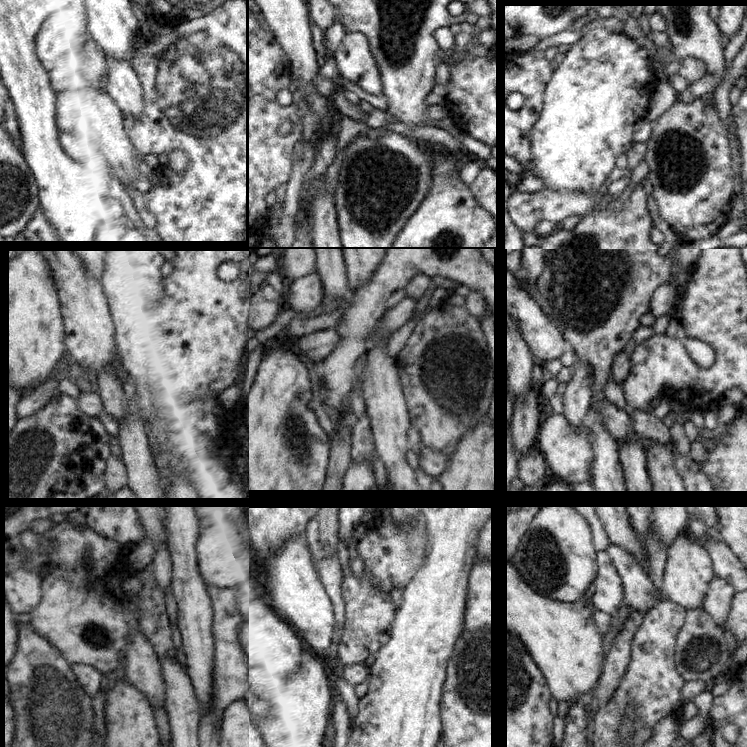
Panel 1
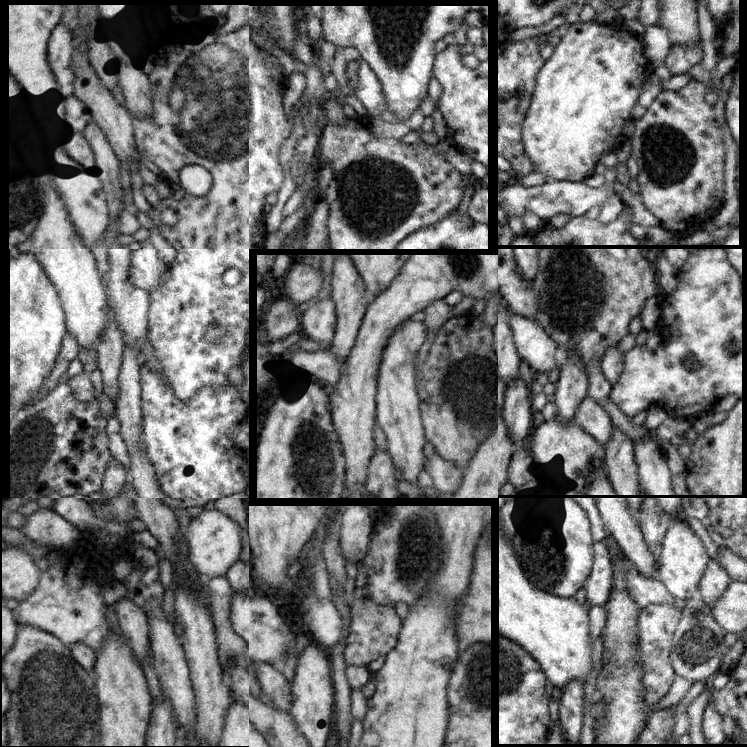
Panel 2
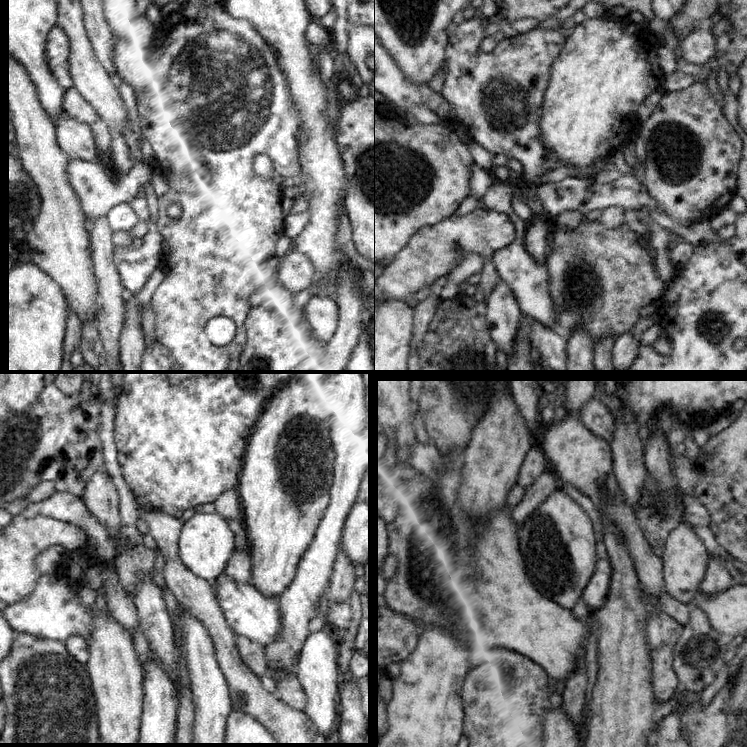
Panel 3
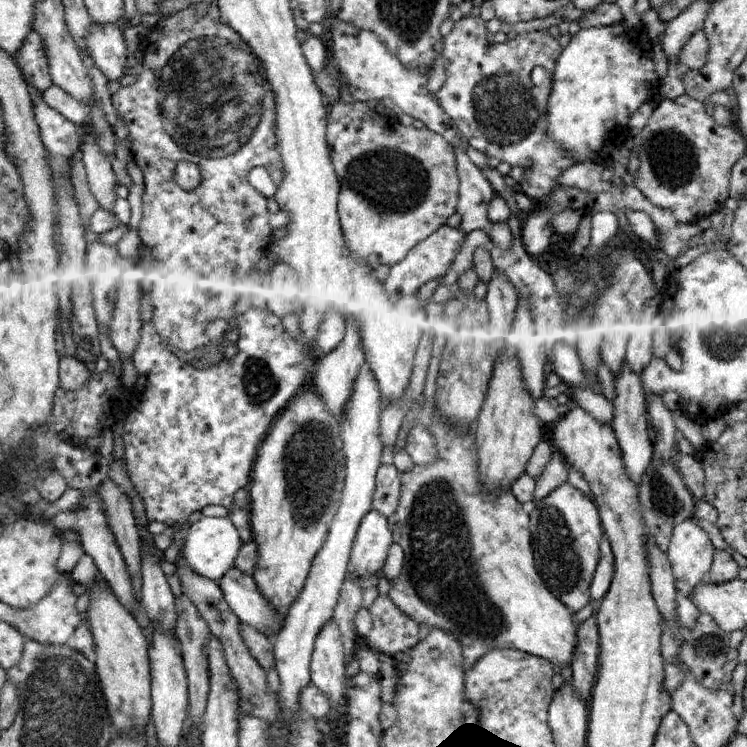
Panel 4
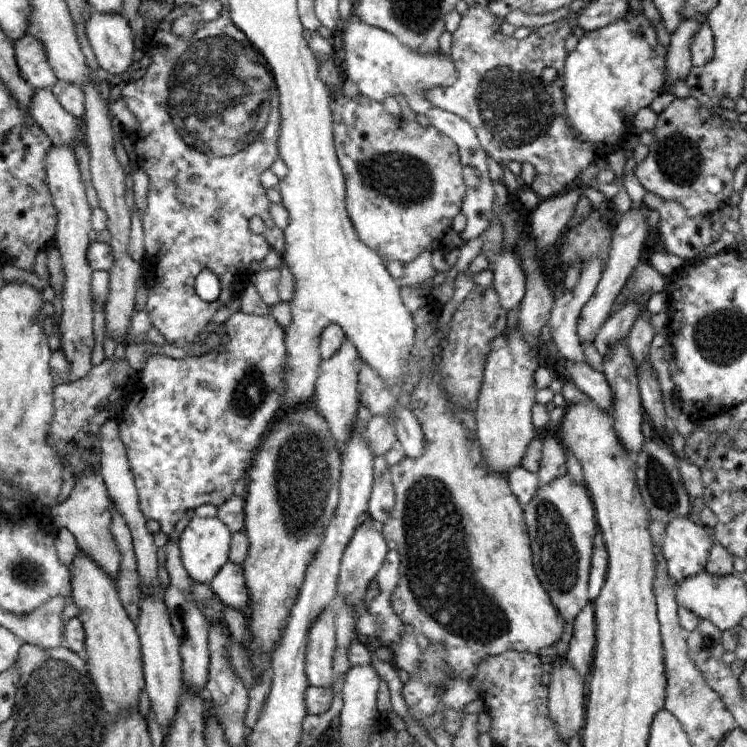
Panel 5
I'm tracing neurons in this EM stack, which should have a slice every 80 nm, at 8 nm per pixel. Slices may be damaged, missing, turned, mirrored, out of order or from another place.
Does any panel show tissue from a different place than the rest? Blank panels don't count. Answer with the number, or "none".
none

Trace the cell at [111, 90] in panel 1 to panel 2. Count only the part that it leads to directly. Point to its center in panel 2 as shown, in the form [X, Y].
[134, 83]

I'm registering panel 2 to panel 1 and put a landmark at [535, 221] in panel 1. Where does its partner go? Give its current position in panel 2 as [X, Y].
[522, 216]

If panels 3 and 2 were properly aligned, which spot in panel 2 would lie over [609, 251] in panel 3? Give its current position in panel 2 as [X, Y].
[605, 254]

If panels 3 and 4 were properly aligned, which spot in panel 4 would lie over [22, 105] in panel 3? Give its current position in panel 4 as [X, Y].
[5, 106]

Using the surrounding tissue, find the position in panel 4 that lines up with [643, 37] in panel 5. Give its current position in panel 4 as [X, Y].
[637, 37]

